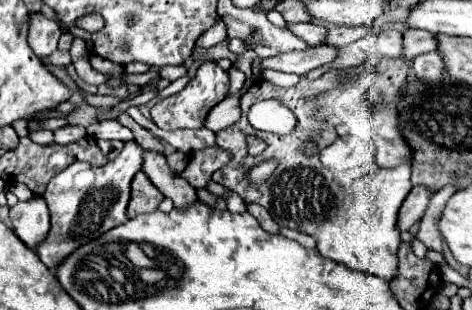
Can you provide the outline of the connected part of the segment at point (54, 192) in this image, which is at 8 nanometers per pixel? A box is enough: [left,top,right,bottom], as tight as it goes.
[36,140,142,270]

